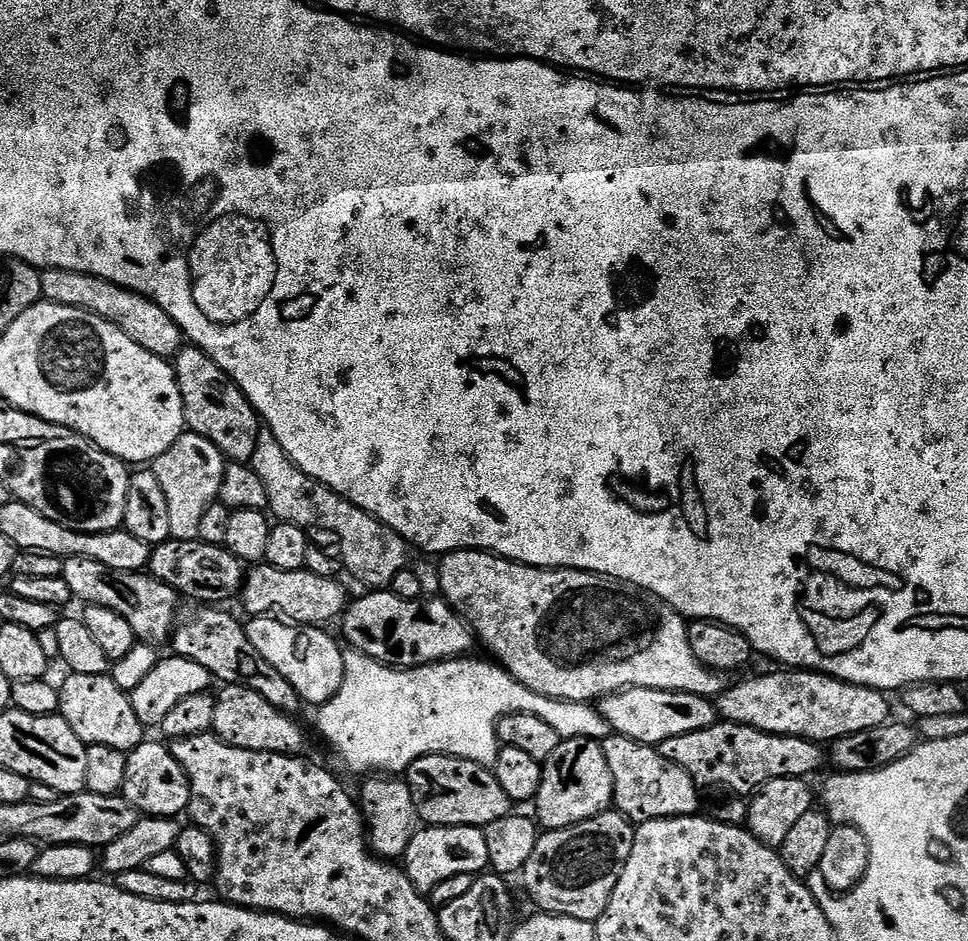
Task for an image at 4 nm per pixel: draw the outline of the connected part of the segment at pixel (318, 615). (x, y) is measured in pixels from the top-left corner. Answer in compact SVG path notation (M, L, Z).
M261 562L245 575L242 601L249 617L272 616L301 626L328 626L331 620L339 621L350 603L339 579L319 576L307 570L278 570Z

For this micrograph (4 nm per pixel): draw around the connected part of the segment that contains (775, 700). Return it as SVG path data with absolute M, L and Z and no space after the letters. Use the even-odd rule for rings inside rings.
M776 670L769 676L756 676L742 684L727 687L714 703L721 721L750 726L775 736L797 736L824 746L862 730L889 723L888 700L877 688L847 684L807 670Z

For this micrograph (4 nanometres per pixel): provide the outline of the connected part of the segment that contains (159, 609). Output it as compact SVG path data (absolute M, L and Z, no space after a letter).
M69 556L64 560L64 581L70 586L73 597L81 600L81 605L97 604L114 610L126 623L134 629L137 641L153 646L167 645L171 641L177 627L176 600L178 593L161 580L144 572L119 572L102 562L94 562L90 558Z

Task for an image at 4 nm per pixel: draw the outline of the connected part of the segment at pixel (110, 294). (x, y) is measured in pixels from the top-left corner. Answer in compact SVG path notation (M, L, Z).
M45 268L40 272L40 294L49 304L80 308L118 326L130 342L138 342L142 350L150 350L150 354L163 360L171 361L185 347L184 331L176 325L174 318L170 318L170 314L166 314L166 310L162 310L162 306L142 294L131 292L129 288L119 288L109 280L61 268Z

